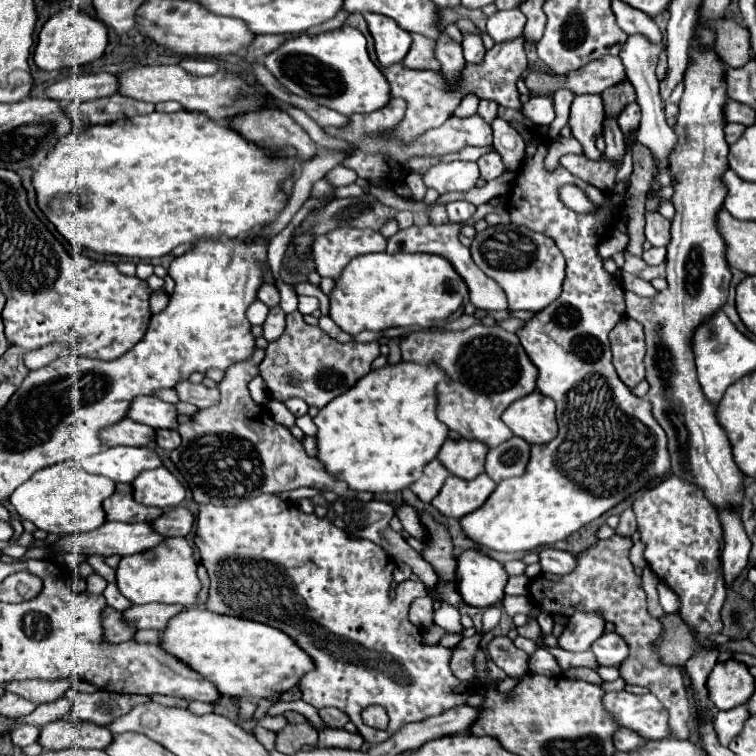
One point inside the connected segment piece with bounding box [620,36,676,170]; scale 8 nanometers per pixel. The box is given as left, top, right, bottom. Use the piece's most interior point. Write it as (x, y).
(639, 57)

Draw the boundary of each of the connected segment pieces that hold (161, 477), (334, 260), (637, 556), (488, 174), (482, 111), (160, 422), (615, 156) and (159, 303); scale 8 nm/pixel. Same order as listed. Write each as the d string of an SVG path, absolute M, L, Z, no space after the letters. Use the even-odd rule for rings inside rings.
M158 466L154 470L140 472L134 482L134 500L144 506L158 506L158 508L174 508L184 500L184 486L164 468Z
M338 228L314 240L316 272L322 278L336 280L352 258L384 250L386 250L386 238L380 232Z
M636 542L636 544L632 546L632 550L630 550L630 562L632 562L636 568L646 568L646 560L644 560L642 552L644 552L644 544L642 544L642 542Z
M490 152L484 154L482 158L478 158L478 168L480 168L480 176L484 180L494 180L504 172L504 164L498 152Z
M480 100L480 106L478 106L478 114L486 120L486 122L492 122L496 118L496 110L498 110L498 104L490 102L490 100Z
M140 396L130 404L128 416L140 424L148 424L152 428L178 428L178 412L174 404L162 402L154 396Z
M604 116L602 134L604 134L604 140L606 140L604 156L620 162L622 156L624 156L624 136L622 136L622 130L618 128L618 122L616 122L614 116Z
M165 289L153 292L149 300L150 311L152 312L152 315L161 312L168 305L168 301L169 295Z

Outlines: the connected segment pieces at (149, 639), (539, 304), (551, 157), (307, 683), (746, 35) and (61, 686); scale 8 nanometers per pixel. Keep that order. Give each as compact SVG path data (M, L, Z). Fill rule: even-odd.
M139 630L136 632L133 640L142 643L158 643L162 635L162 631L157 630Z
M508 222L488 226L484 232L478 232L474 236L470 252L478 268L486 276L496 280L498 286L506 292L510 310L540 312L542 308L552 304L562 292L564 256L554 244L554 240L540 232Z
M558 137L550 141L548 156L545 158L544 165L547 170L554 170L559 163L559 159L568 153L582 154L580 143L573 137Z
M262 494L262 496L256 496L256 498L250 498L250 500L242 500L242 504L236 504L236 506L214 506L214 504L204 504L200 506L200 514L198 514L198 530L196 530L196 538L194 538L194 544L196 548L200 550L200 558L202 558L202 564L206 566L208 570L208 576L210 576L210 598L206 602L206 608L212 610L212 612L218 612L218 614L230 614L230 616L240 616L240 618L250 618L250 620L256 620L256 622L264 622L264 624L270 624L282 632L286 632L290 638L294 638L298 642L298 646L302 650L306 650L306 654L312 656L316 668L308 674L302 676L302 680L298 682L298 686L302 688L302 700L312 704L314 708L326 708L326 706L334 706L342 712L346 712L350 716L350 720L356 724L358 732L364 736L364 740L374 746L382 740L386 740L386 736L392 736L394 732L398 732L398 728L406 726L406 724L412 724L412 722L420 722L420 720L426 720L430 716L438 716L450 708L456 708L456 706L462 706L466 704L466 700L476 694L476 688L478 686L484 686L486 680L488 680L488 664L486 664L486 654L482 648L476 650L474 654L474 676L470 680L458 680L452 672L450 672L450 656L456 648L444 648L442 644L426 644L422 640L422 634L420 630L408 620L408 608L410 604L416 600L416 598L422 598L426 596L426 588L421 581L406 580L399 583L395 589L395 597L390 598L390 588L394 578L392 578L392 572L396 568L394 560L390 560L390 556L386 556L386 552L382 552L382 548L378 548L378 544L370 542L370 540L360 540L360 538L350 538L342 528L334 526L328 518L318 518L316 514L306 514L302 512L296 504L286 504L284 500L276 500L274 494ZM366 706L382 706L386 708L386 714L390 718L390 724L386 730L376 730L376 728L368 728L362 718L360 718L360 712L366 708Z
M730 18L712 24L716 30L716 52L732 68L742 68L752 56L750 32L746 26L736 24Z
M76 676L64 680L64 682L12 682L6 690L34 702L34 704L48 704L52 700L58 700L58 698L64 698L66 696L66 688L70 688L72 684L76 682Z

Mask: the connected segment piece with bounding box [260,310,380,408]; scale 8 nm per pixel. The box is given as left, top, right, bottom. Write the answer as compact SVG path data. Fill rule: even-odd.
M296 310L286 316L284 334L268 344L266 356L260 364L260 376L264 378L274 400L286 402L290 398L302 398L308 406L324 408L332 398L352 388L358 382L358 378L368 374L372 360L378 354L378 342L342 344L330 338L326 332L322 332L320 326L308 324L304 316Z

